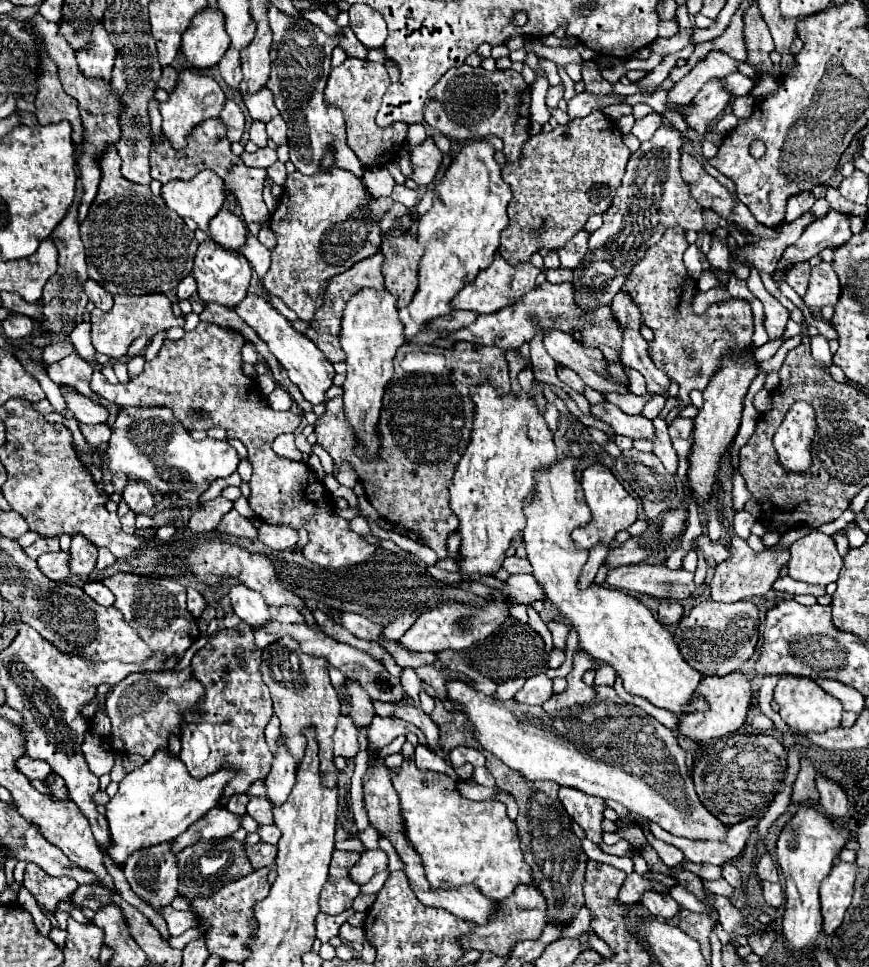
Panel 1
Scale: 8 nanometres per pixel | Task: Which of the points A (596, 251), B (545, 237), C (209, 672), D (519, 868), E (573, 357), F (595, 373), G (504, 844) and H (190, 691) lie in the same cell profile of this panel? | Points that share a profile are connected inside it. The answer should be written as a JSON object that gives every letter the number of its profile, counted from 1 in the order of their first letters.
{"A":1,"B":2,"C":3,"D":4,"E":5,"F":5,"G":4,"H":6}

